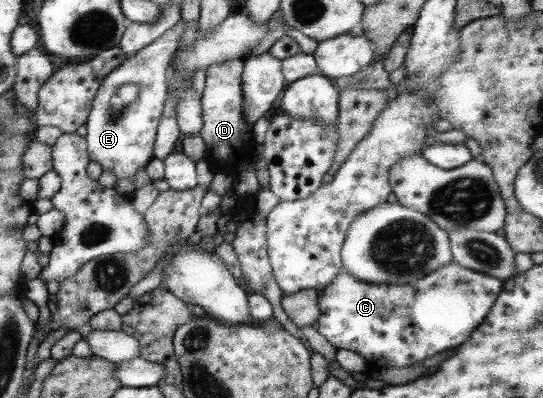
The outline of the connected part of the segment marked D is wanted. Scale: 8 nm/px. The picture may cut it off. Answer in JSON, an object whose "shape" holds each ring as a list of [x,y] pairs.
{"shape":[[[240,58],[233,60],[222,60],[208,65],[205,71],[205,84],[201,96],[201,120],[202,125],[199,131],[199,137],[206,146],[206,154],[203,159],[214,172],[223,172],[227,176],[235,179],[240,168],[252,162],[252,156],[256,152],[256,144],[251,139],[246,143],[247,123],[246,117],[243,113],[243,89],[241,76],[243,73],[243,62]]]}

